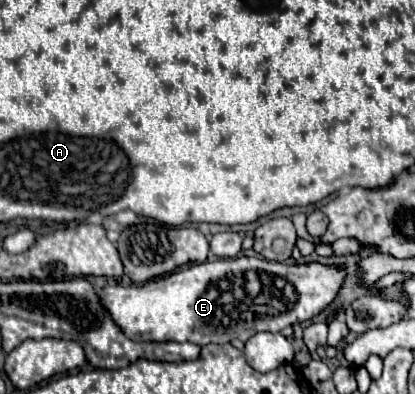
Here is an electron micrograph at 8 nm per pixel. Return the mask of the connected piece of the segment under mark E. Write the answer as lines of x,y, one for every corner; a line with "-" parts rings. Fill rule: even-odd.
238,256
192,264
146,284
104,286
98,296
114,324
134,342
174,340
206,346
234,338
246,342
256,332
280,332
296,322
306,322
336,300
344,278
342,266
284,264

